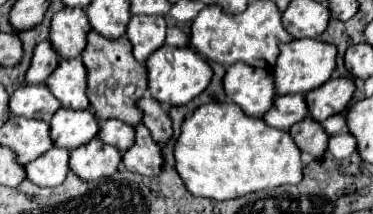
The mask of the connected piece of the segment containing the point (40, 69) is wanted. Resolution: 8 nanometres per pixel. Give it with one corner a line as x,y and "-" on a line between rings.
42,41
36,45
34,49
34,57
32,57
32,63
26,71
26,83
32,85
32,83
44,83
46,77
56,69
58,65
58,57
56,53
52,51
50,43
48,41

